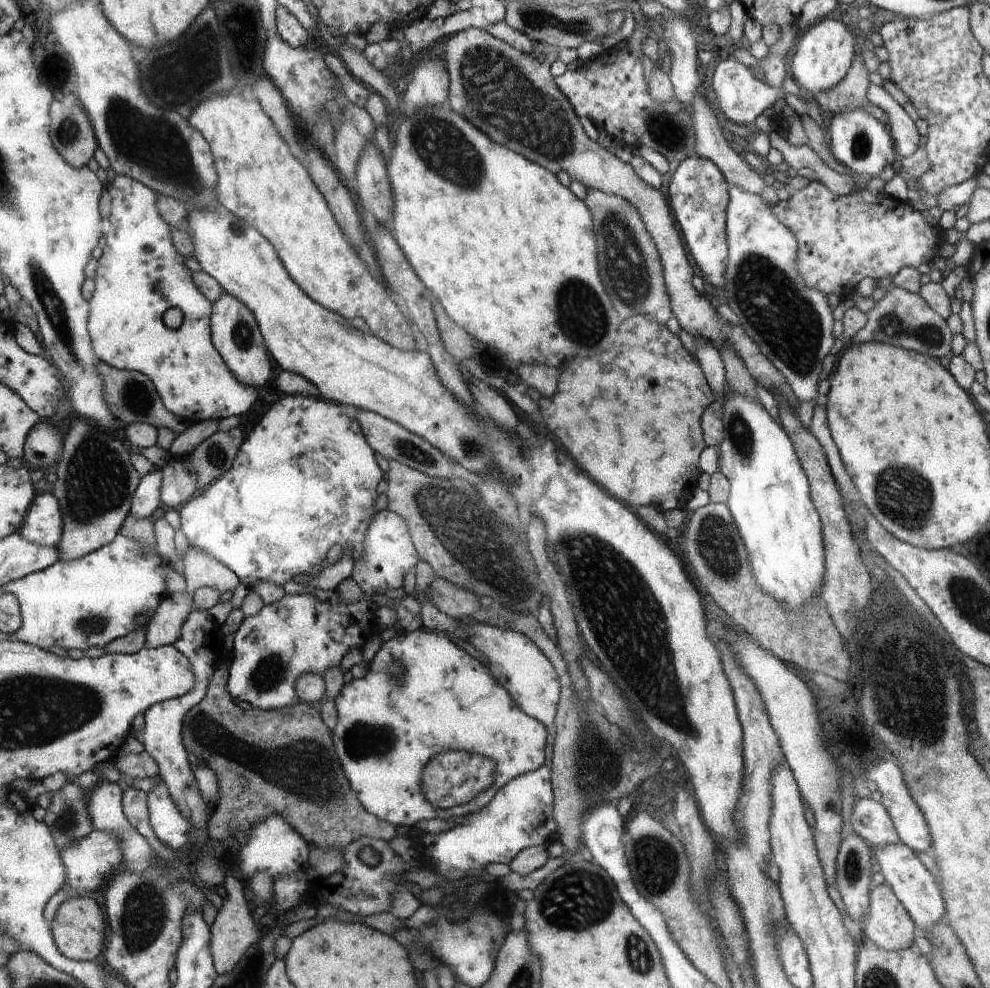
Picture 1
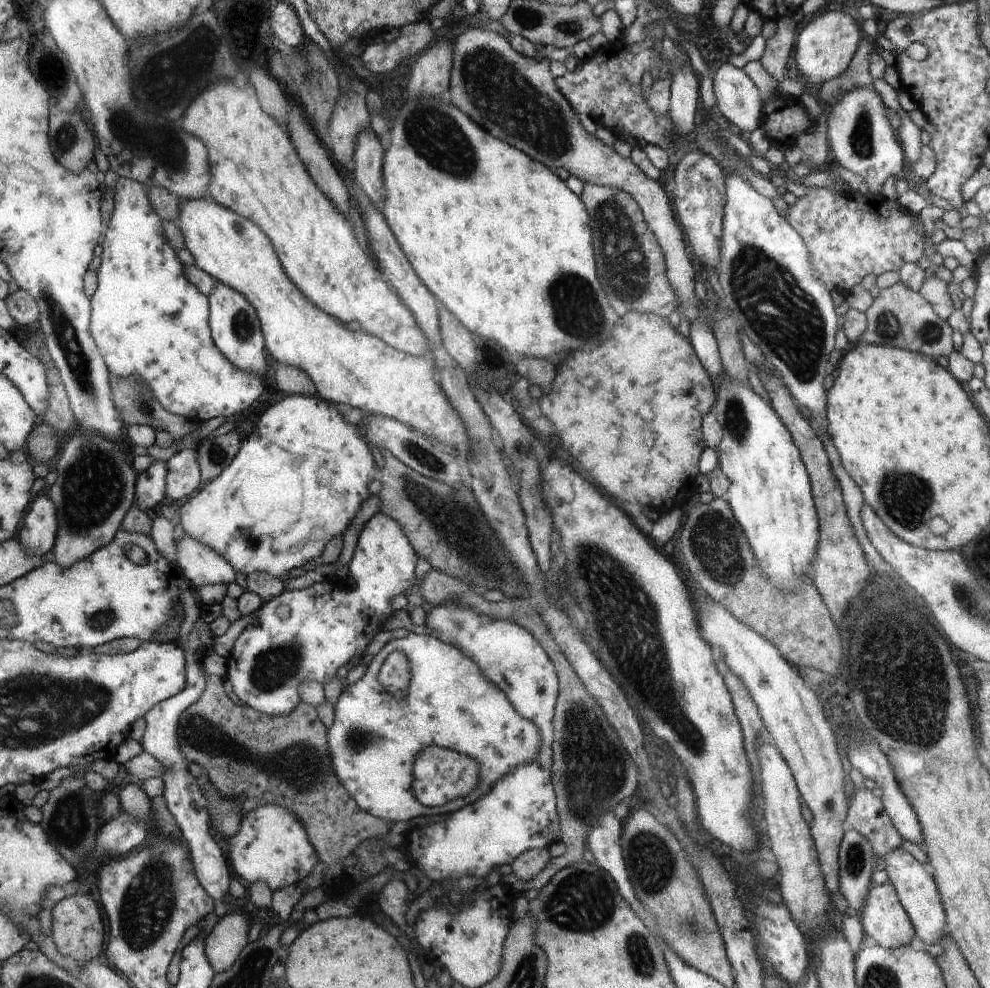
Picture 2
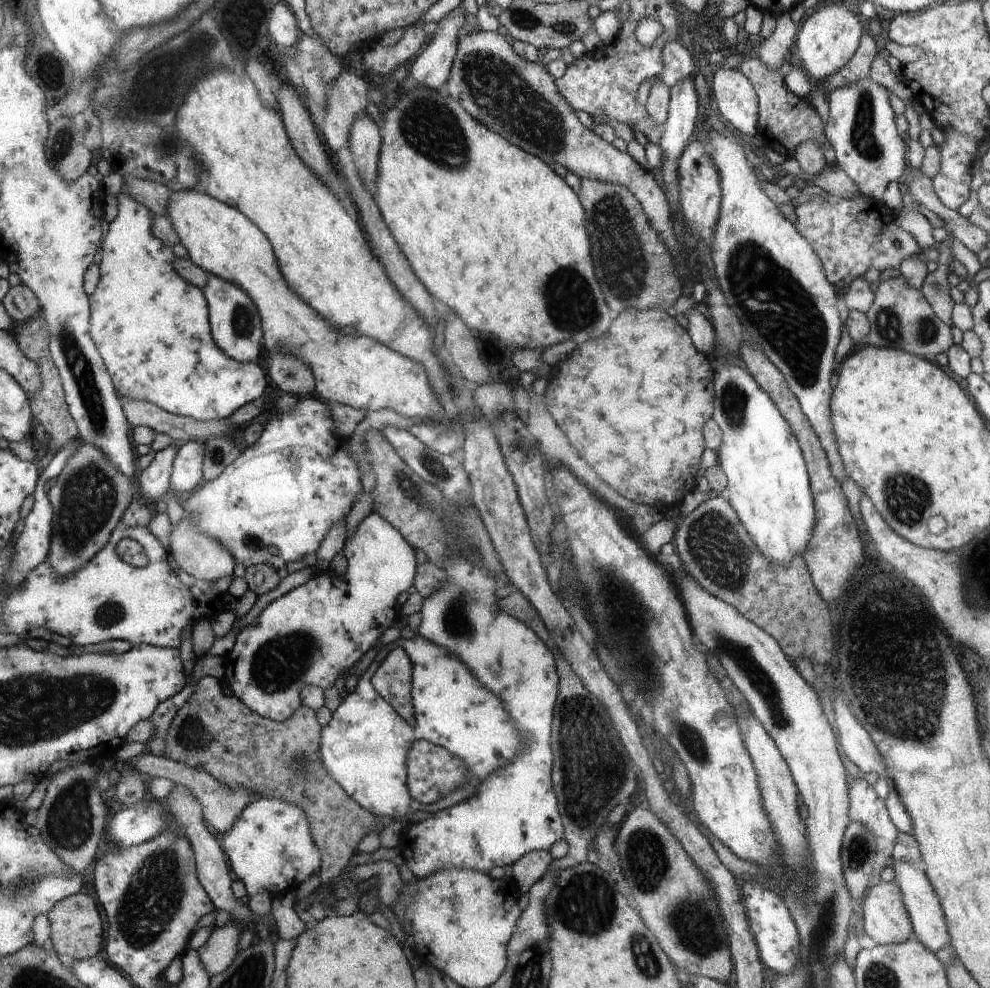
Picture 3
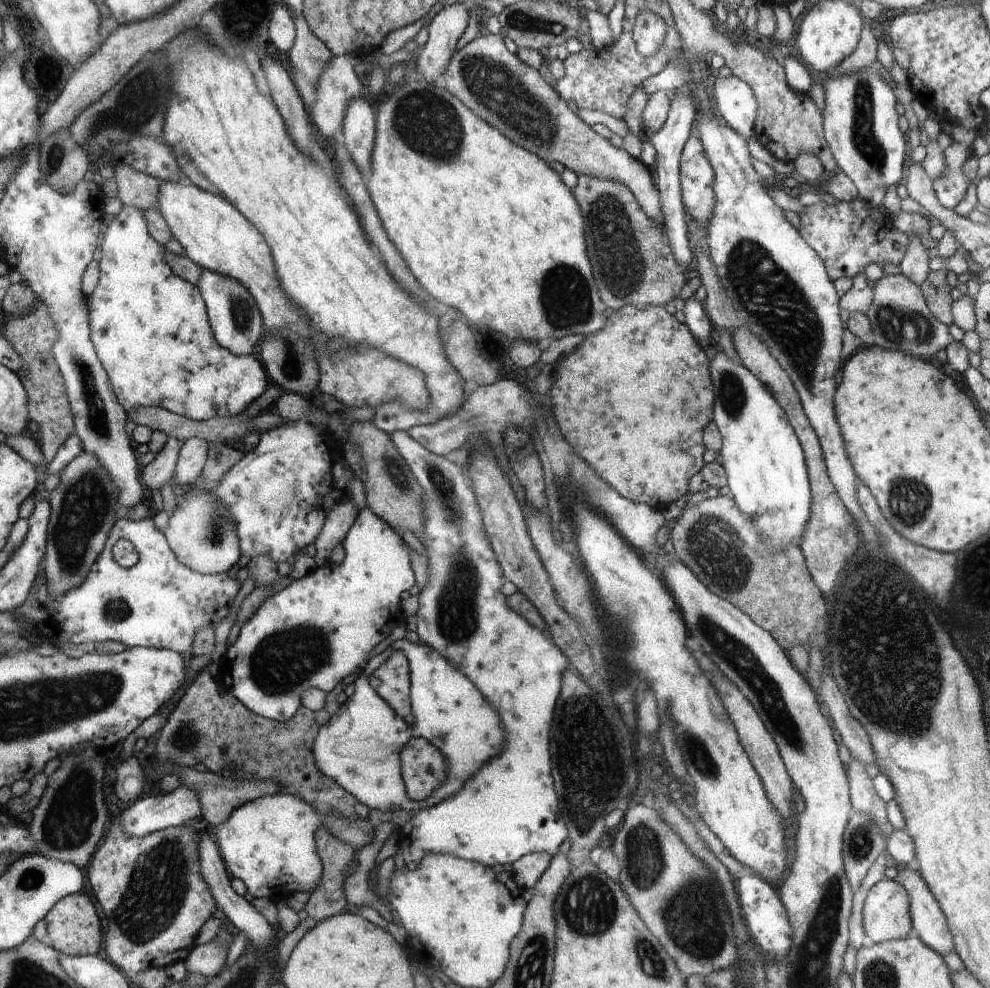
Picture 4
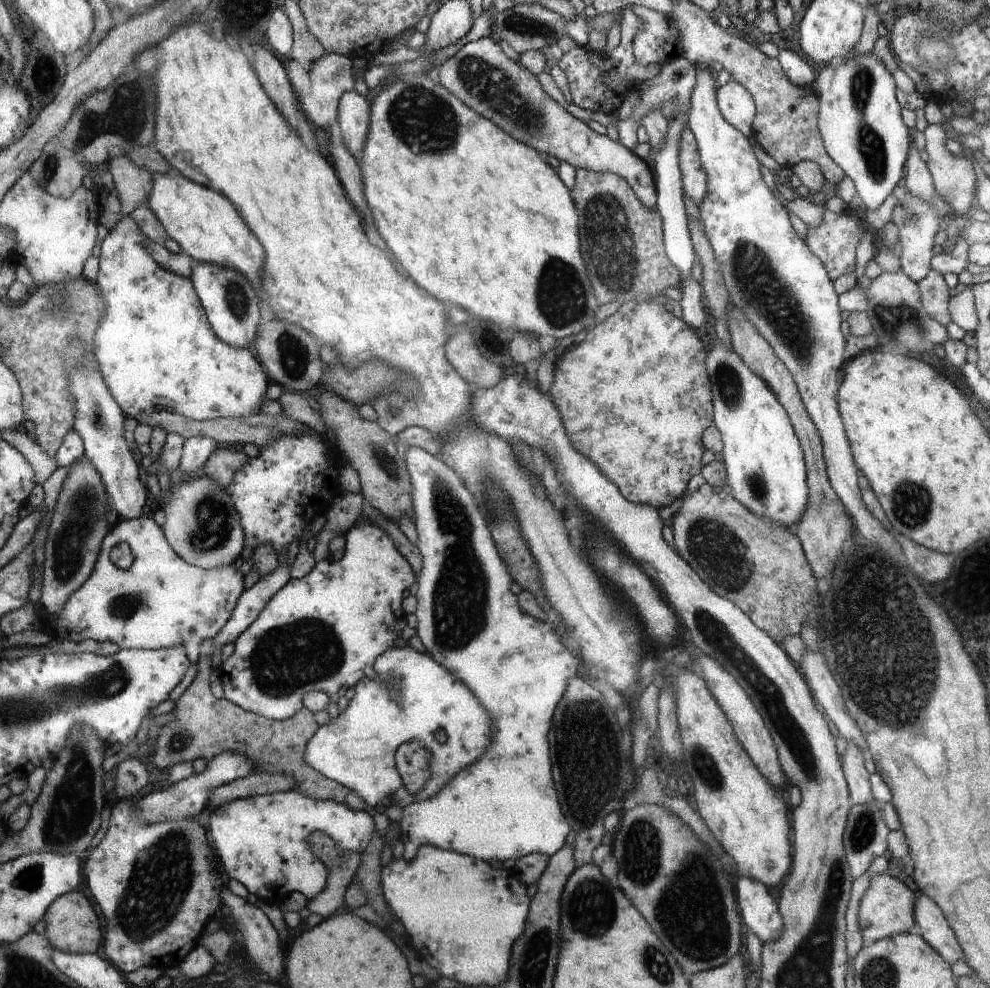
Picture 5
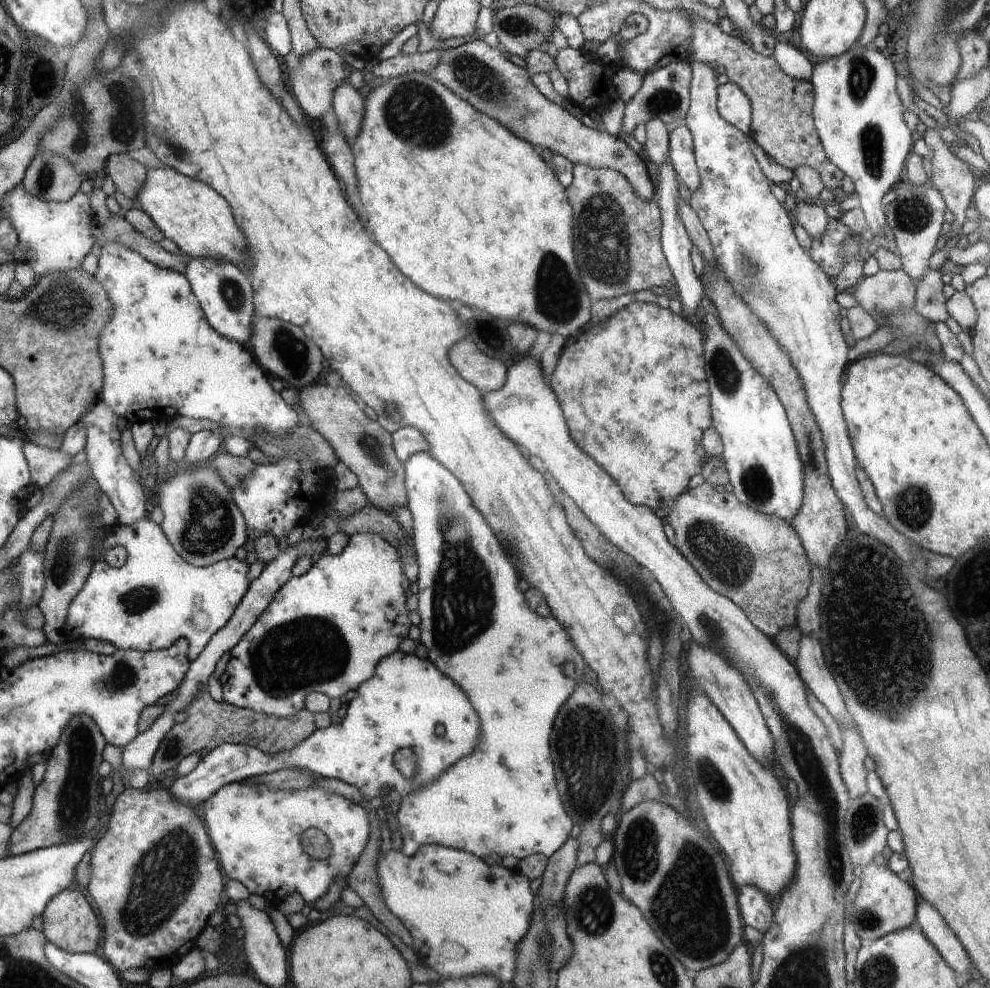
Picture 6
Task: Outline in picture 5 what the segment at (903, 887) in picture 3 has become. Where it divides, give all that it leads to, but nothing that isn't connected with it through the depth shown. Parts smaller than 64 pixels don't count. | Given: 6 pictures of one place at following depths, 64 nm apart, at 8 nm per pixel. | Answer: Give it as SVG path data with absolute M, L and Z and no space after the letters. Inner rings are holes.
M912 880L908 883L915 891L914 894L914 922L915 930L945 961L950 964L963 960L962 950L950 928L944 914L936 902L930 900L915 888Z

